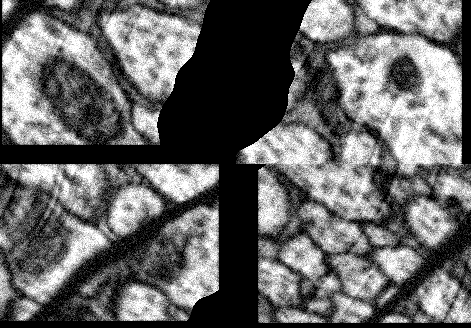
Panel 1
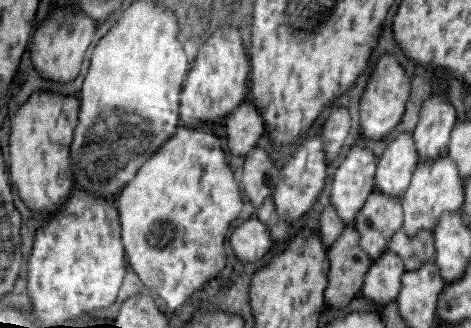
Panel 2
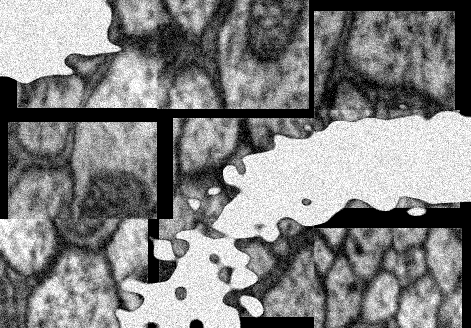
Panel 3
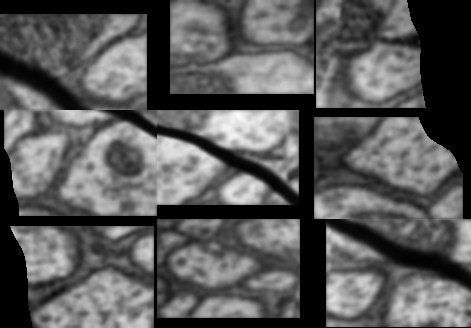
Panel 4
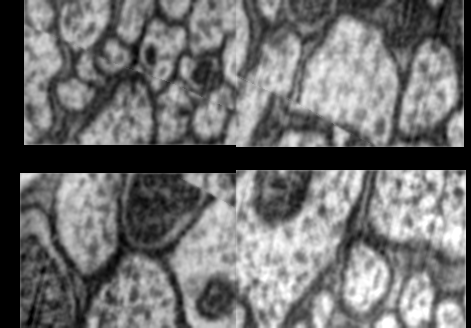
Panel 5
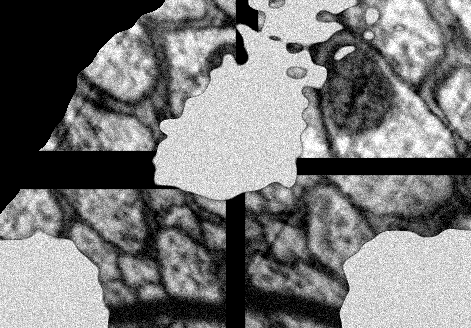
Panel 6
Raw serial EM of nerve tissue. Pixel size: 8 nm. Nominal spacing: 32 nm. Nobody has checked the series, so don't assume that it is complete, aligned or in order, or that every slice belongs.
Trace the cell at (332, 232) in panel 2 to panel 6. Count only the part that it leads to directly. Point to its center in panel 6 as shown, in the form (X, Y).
(133, 270)

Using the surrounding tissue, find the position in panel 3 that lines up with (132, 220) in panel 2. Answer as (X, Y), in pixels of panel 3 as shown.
(124, 270)

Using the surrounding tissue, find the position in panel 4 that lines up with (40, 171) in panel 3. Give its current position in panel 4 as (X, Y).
(222, 27)

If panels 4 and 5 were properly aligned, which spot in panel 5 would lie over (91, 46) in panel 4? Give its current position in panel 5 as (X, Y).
(55, 261)

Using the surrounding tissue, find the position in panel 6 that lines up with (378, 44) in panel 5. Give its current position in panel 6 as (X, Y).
(405, 206)

